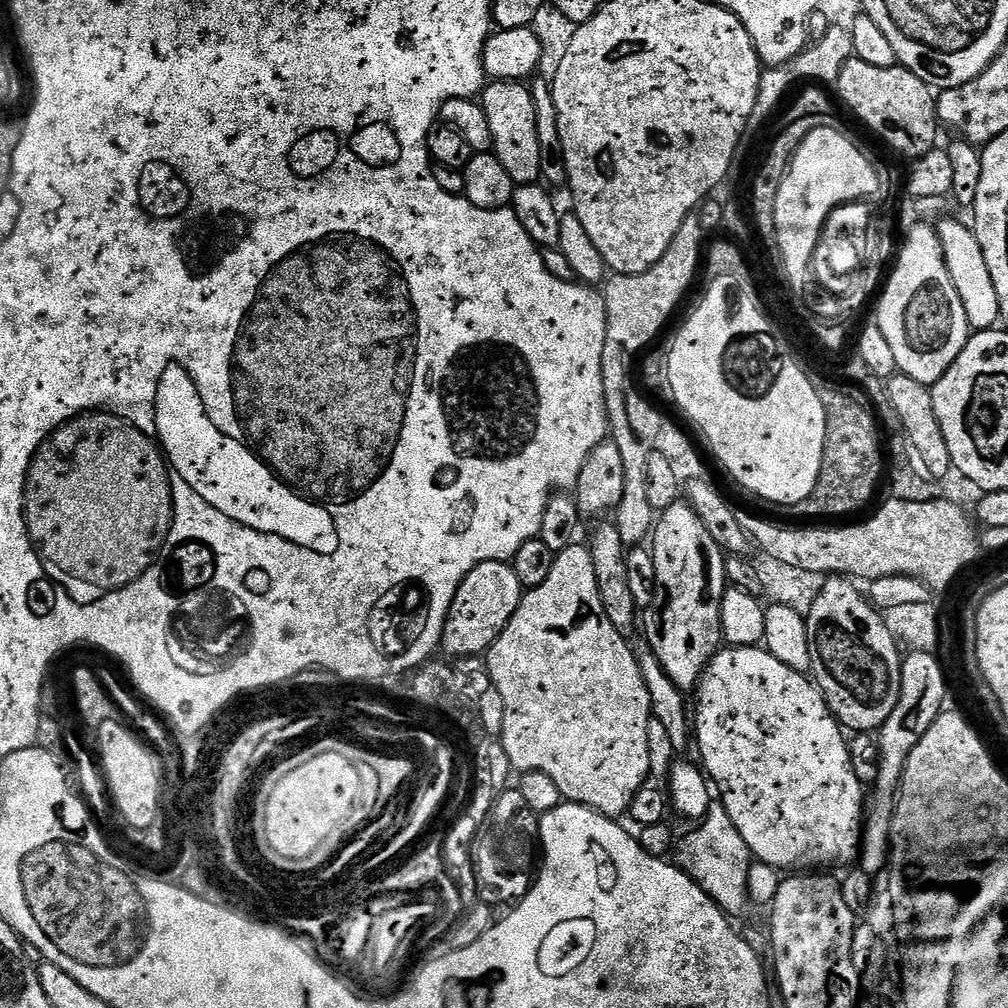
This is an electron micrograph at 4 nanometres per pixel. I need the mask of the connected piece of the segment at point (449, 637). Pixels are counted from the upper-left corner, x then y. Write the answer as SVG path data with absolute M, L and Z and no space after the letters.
M484 560L474 566L454 594L444 629L440 631L439 647L445 648L453 658L476 658L486 653L514 614L518 603L516 590L516 570L511 563Z

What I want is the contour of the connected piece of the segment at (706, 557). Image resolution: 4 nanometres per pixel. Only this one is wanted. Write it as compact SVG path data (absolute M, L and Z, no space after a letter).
M687 502L672 503L655 517L650 533L650 551L654 558L656 593L652 596L652 603L647 605L645 612L648 613L642 616L643 643L653 652L662 670L673 680L674 686L681 690L692 690L698 683L706 661L722 644L720 603L726 591L726 552L714 542L714 538L710 538L710 530L702 526L702 518L698 518L692 505Z

